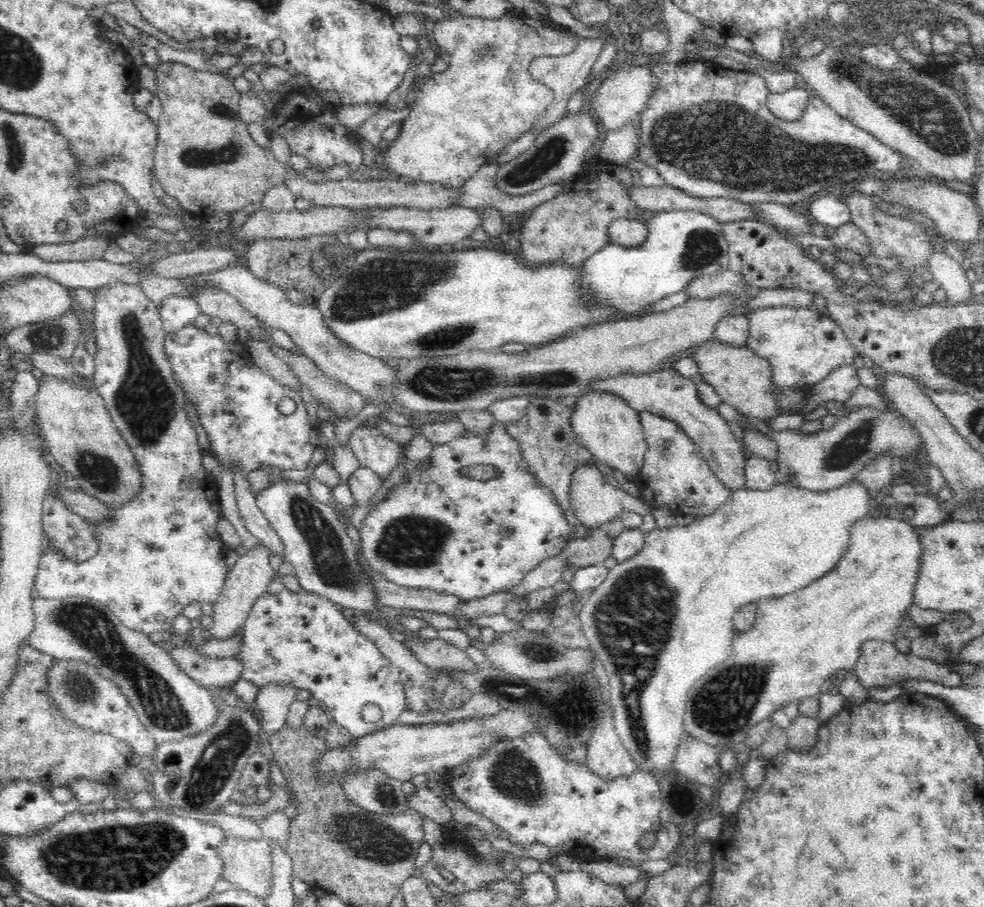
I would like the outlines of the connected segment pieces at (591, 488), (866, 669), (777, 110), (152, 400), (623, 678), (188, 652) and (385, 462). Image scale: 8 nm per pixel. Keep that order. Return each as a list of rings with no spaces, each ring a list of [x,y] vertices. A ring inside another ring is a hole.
[[[596,462],[577,466],[571,480],[570,497],[571,508],[578,522],[590,528],[604,526],[626,512],[636,512],[642,517],[652,512],[651,507],[641,498],[633,498],[620,487],[616,488],[616,484],[608,477],[608,472]]]
[[[866,640],[859,650],[859,657],[853,669],[860,684],[866,689],[870,687],[887,687],[888,685],[898,685],[908,679],[924,679],[944,686],[957,687],[962,684],[962,677],[952,669],[952,666],[939,665],[938,663],[925,658],[920,658],[914,654],[900,652],[894,643],[882,642],[880,640]]]
[[[794,88],[784,93],[769,94],[767,105],[776,118],[794,122],[802,118],[811,95],[802,88]]]
[[[116,282],[94,294],[93,324],[97,352],[92,380],[114,425],[136,457],[142,471],[143,490],[123,508],[112,509],[113,520],[108,525],[94,525],[99,550],[90,561],[74,563],[66,559],[58,548],[45,542],[33,590],[37,596],[48,600],[68,596],[96,600],[106,605],[130,630],[144,635],[168,634],[173,629],[174,618],[182,615],[186,606],[194,602],[213,604],[224,588],[230,569],[224,562],[226,549],[217,530],[223,513],[216,502],[217,492],[210,490],[210,482],[206,480],[202,465],[205,451],[200,449],[196,428],[186,413],[188,397],[176,381],[174,367],[164,351],[165,330],[159,306],[146,297],[141,284]]]
[[[852,478],[846,481],[844,486],[826,491],[808,491],[798,487],[788,487],[776,483],[769,490],[740,489],[731,491],[726,503],[713,514],[696,518],[688,526],[672,526],[668,528],[655,528],[645,536],[645,543],[640,553],[627,562],[618,563],[615,568],[609,570],[606,580],[600,586],[594,588],[582,604],[579,612],[579,620],[583,627],[583,634],[589,641],[590,648],[596,658],[603,664],[609,676],[610,703],[613,708],[613,721],[616,732],[621,738],[632,760],[636,763],[638,771],[652,773],[657,778],[663,777],[672,770],[672,762],[676,758],[676,750],[682,742],[683,716],[685,714],[686,696],[692,690],[695,682],[698,682],[704,674],[708,674],[712,668],[722,664],[730,656],[731,645],[735,635],[732,633],[734,614],[752,602],[758,602],[762,598],[782,597],[816,582],[818,578],[826,577],[844,558],[849,550],[850,530],[855,523],[868,516],[883,510],[871,506],[870,491],[863,486],[858,479]]]
[[[180,644],[169,653],[184,674],[211,691],[215,692],[225,684],[236,683],[241,678],[243,666],[235,657],[210,658]]]
[[[374,425],[354,429],[349,443],[360,466],[374,471],[382,480],[394,472],[400,464],[400,456],[405,454],[399,442],[382,435],[382,431]]]

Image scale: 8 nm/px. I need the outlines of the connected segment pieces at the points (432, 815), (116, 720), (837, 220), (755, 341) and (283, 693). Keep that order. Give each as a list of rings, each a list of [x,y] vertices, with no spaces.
[[[426,786],[417,788],[409,797],[411,806],[422,818],[430,818],[436,824],[446,826],[453,818],[450,807],[446,805],[439,793]]]
[[[55,659],[46,676],[49,699],[66,720],[86,730],[111,734],[127,742],[133,754],[143,758],[144,764],[153,760],[158,744],[152,733],[142,726],[138,713],[126,700],[118,683],[104,677],[98,667],[82,661]]]
[[[844,192],[838,196],[830,194],[820,197],[810,205],[809,212],[815,222],[826,228],[840,228],[840,225],[850,221],[851,209],[841,200],[845,197]]]
[[[787,306],[764,308],[764,310],[748,314],[748,323],[750,323],[750,336],[748,336],[746,346],[772,364],[774,391],[794,388],[800,384],[817,385],[832,370],[842,365],[852,365],[855,356],[858,355],[854,345],[847,339],[842,329],[829,317],[825,309],[819,311],[815,307],[788,308]]]
[[[270,683],[257,693],[252,708],[266,722],[266,734],[274,734],[285,725],[290,704],[294,702],[298,688],[292,685]]]

